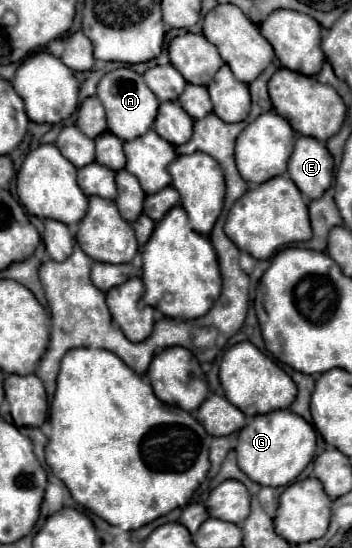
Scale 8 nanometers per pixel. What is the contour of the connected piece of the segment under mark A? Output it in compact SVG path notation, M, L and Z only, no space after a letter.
M115 69L107 73L97 85L97 97L105 105L107 111L107 127L113 135L121 137L123 141L131 141L141 133L147 133L155 121L159 101L153 97L153 91L145 85L143 77L131 69Z

